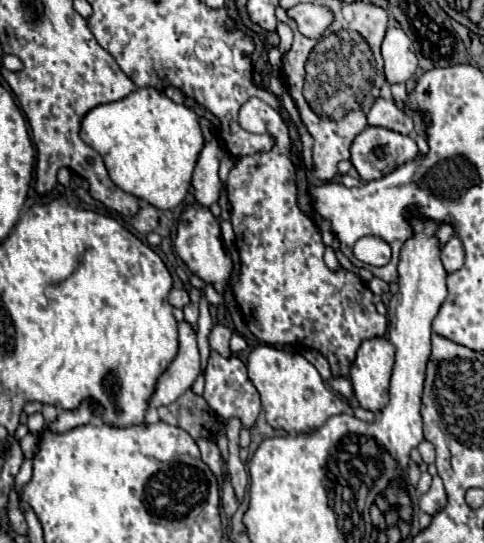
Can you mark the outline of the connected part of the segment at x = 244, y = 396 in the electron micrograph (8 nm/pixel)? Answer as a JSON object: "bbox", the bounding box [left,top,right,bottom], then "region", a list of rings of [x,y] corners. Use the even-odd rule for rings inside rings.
{"bbox":[202,351,262,429],"region":[[[210,351],[210,359],[208,359],[208,367],[206,367],[206,385],[204,385],[202,397],[220,415],[220,419],[226,421],[230,417],[238,417],[242,421],[244,429],[250,429],[256,423],[258,415],[262,413],[260,395],[258,395],[256,387],[252,385],[252,381],[248,379],[246,365],[236,355],[222,357],[218,351]]]}

